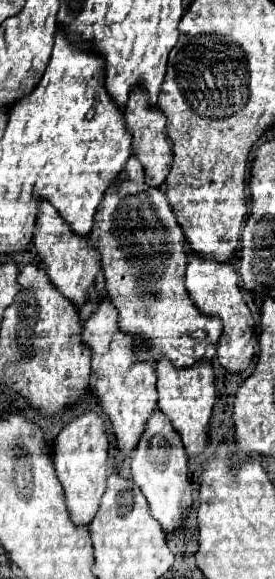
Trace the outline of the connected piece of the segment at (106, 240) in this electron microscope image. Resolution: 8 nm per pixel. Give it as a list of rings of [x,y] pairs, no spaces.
[[[131,155],[123,175],[105,191],[105,197],[95,213],[95,223],[89,241],[99,249],[107,291],[119,311],[119,325],[125,333],[139,335],[149,345],[149,359],[169,357],[177,367],[189,367],[205,357],[207,343],[217,343],[221,335],[219,317],[203,315],[189,299],[185,289],[185,235],[173,215],[173,209],[161,187],[145,185],[143,165]]]

